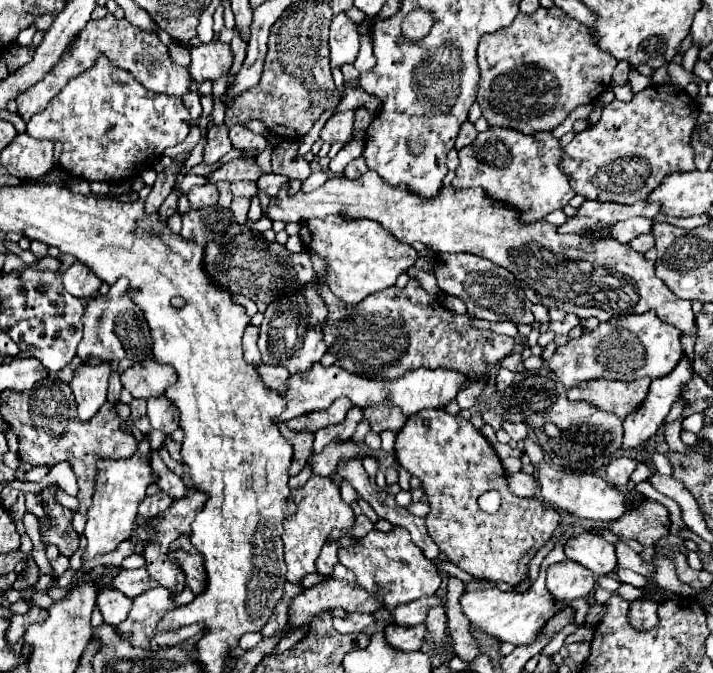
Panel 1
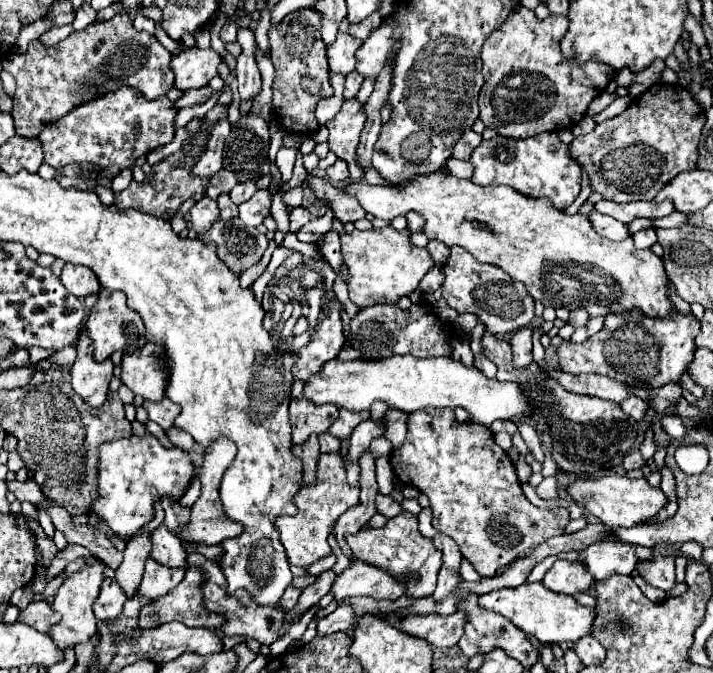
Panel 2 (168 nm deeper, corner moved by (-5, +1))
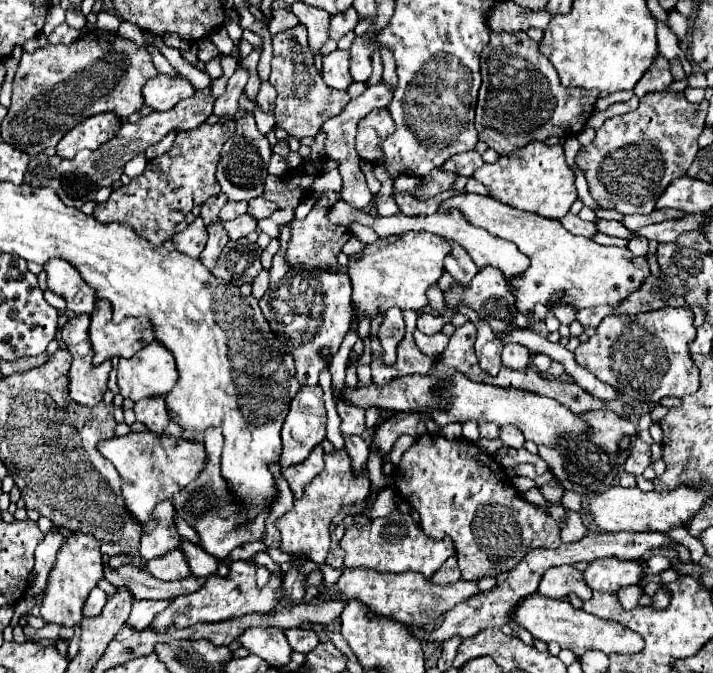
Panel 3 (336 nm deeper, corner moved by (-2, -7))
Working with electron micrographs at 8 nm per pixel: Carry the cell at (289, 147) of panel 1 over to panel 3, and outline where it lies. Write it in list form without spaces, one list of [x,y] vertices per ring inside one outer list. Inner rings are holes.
[[[338,201],[330,213],[328,213],[328,219],[332,223],[342,223],[342,225],[350,225],[352,221],[360,223],[360,225],[366,225],[366,227],[372,227],[374,233],[378,237],[390,237],[390,235],[404,235],[408,231],[430,231],[430,233],[436,233],[444,239],[450,239],[454,243],[458,243],[460,247],[466,249],[466,253],[472,257],[472,261],[476,263],[476,267],[496,267],[504,273],[506,277],[506,283],[510,285],[510,279],[516,277],[516,275],[522,275],[526,269],[528,269],[528,257],[524,253],[518,251],[518,247],[512,243],[512,241],[506,241],[506,239],[500,239],[480,227],[474,227],[472,223],[468,223],[468,219],[464,219],[464,215],[460,215],[460,211],[448,211],[448,215],[414,215],[414,217],[408,217],[408,215],[402,215],[402,213],[396,213],[392,217],[372,217],[368,215],[366,211],[358,211],[354,207],[348,207],[348,203],[344,201]]]

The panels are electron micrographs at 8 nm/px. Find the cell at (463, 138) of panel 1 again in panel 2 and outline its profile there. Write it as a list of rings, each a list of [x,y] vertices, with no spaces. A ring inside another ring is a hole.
[[[475,131],[463,133],[463,137],[457,141],[457,145],[455,145],[455,149],[453,149],[453,157],[467,161],[467,159],[471,157],[471,151],[473,151],[481,141],[483,141],[483,137],[481,137],[479,133],[475,133]]]

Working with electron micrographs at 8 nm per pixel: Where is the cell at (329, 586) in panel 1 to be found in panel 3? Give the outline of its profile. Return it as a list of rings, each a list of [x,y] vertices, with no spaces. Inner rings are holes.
[[[344,569],[336,587],[348,599],[360,599],[362,603],[368,603],[368,607],[378,615],[400,621],[408,629],[424,627],[428,631],[434,631],[434,627],[440,625],[444,611],[452,609],[456,603],[466,601],[468,597],[478,593],[478,581],[460,579],[458,583],[440,585],[440,583],[432,583],[430,579],[424,579],[424,575],[420,573],[392,575],[392,573],[376,573],[368,569]]]

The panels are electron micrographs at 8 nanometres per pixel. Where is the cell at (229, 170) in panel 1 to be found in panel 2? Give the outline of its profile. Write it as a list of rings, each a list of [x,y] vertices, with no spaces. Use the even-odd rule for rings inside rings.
[[[221,169],[217,175],[211,177],[211,183],[209,183],[205,195],[209,195],[211,199],[217,199],[221,193],[229,193],[237,183],[239,183],[239,179],[235,173]]]

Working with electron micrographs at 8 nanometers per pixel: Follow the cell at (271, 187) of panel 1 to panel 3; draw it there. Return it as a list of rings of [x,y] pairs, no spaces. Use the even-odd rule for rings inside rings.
[[[246,213],[246,215],[236,217],[234,221],[226,221],[226,223],[224,223],[224,231],[226,231],[226,235],[228,235],[230,241],[236,241],[236,239],[246,237],[248,233],[256,231],[256,223],[258,223],[258,221]]]

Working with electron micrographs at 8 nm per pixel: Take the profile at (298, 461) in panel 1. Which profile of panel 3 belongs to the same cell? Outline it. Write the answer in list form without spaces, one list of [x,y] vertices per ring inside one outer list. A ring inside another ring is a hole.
[[[318,445],[318,447],[310,453],[310,457],[308,457],[306,461],[302,461],[300,465],[282,469],[282,475],[284,475],[284,479],[288,481],[294,499],[300,499],[302,493],[304,493],[304,487],[324,469],[324,459],[322,459],[322,457],[324,457],[324,451],[322,451],[322,447]]]

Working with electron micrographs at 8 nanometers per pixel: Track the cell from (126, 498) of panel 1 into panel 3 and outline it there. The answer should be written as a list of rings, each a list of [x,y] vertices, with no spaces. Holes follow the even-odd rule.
[[[152,431],[128,433],[124,437],[112,437],[108,441],[100,441],[98,451],[108,461],[112,461],[118,473],[126,479],[122,495],[128,511],[140,523],[152,519],[152,511],[160,501],[172,499],[174,493],[182,491],[190,481],[194,481],[198,473],[204,469],[206,461],[204,445],[200,441],[176,439],[172,435],[154,435]]]

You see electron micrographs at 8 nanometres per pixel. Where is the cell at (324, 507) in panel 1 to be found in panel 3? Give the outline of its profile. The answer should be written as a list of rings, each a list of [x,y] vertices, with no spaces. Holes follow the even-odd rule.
[[[346,449],[334,451],[324,457],[326,467],[324,471],[314,477],[308,487],[304,489],[302,499],[294,501],[294,507],[276,521],[278,531],[282,533],[282,551],[290,553],[292,557],[308,557],[316,565],[322,565],[326,559],[326,553],[330,549],[330,523],[332,517],[346,505],[364,501],[366,495],[370,493],[370,479],[368,471],[362,469],[358,475],[354,475],[352,461],[346,453]]]

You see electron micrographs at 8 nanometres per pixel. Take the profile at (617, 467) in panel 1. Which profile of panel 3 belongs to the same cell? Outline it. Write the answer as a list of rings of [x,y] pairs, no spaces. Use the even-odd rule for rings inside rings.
[[[636,439],[632,451],[630,451],[630,457],[626,459],[624,463],[624,469],[632,475],[642,475],[644,469],[650,465],[652,461],[652,451],[650,451],[650,445],[646,445],[642,439]]]

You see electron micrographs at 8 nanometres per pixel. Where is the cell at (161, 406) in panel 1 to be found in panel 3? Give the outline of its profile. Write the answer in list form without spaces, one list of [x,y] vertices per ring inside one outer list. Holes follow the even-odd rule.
[[[164,397],[136,401],[134,413],[136,413],[136,419],[140,423],[144,423],[150,431],[154,431],[158,435],[164,433],[168,421],[170,421],[170,413],[168,413],[168,407],[164,403]]]

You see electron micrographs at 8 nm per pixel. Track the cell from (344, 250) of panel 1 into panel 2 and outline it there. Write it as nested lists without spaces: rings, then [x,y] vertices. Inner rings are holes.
[[[333,219],[333,231],[341,235],[341,249],[343,249],[343,261],[349,271],[347,287],[349,287],[349,299],[359,307],[371,307],[375,303],[397,303],[403,295],[409,295],[413,289],[417,289],[421,277],[433,267],[433,259],[429,257],[427,249],[415,247],[409,241],[407,231],[397,231],[391,225],[383,229],[355,229],[353,233],[347,233],[343,223],[339,219]]]

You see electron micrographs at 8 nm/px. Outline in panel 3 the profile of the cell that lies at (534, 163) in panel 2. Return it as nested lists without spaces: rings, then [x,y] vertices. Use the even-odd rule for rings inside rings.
[[[532,141],[520,151],[500,157],[496,163],[484,163],[472,177],[486,185],[500,203],[550,219],[564,217],[576,201],[574,171],[564,159],[562,145],[548,147],[542,141]]]

